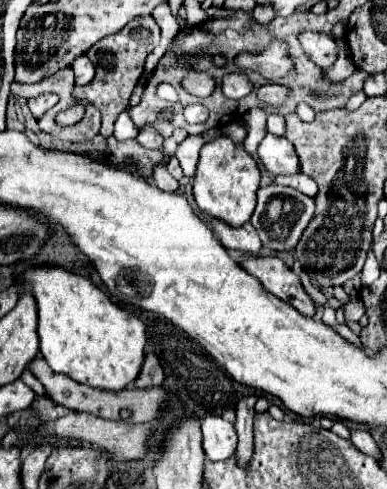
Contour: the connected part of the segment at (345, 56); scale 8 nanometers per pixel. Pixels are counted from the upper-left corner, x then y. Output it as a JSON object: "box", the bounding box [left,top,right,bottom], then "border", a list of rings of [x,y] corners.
{"box":[326,36,356,82],"border":[[[344,36],[336,38],[336,46],[338,46],[338,60],[334,62],[332,70],[326,70],[326,76],[332,82],[340,82],[340,80],[348,78],[356,70],[356,66],[352,64],[352,56],[348,52],[348,44],[346,44]]]}

